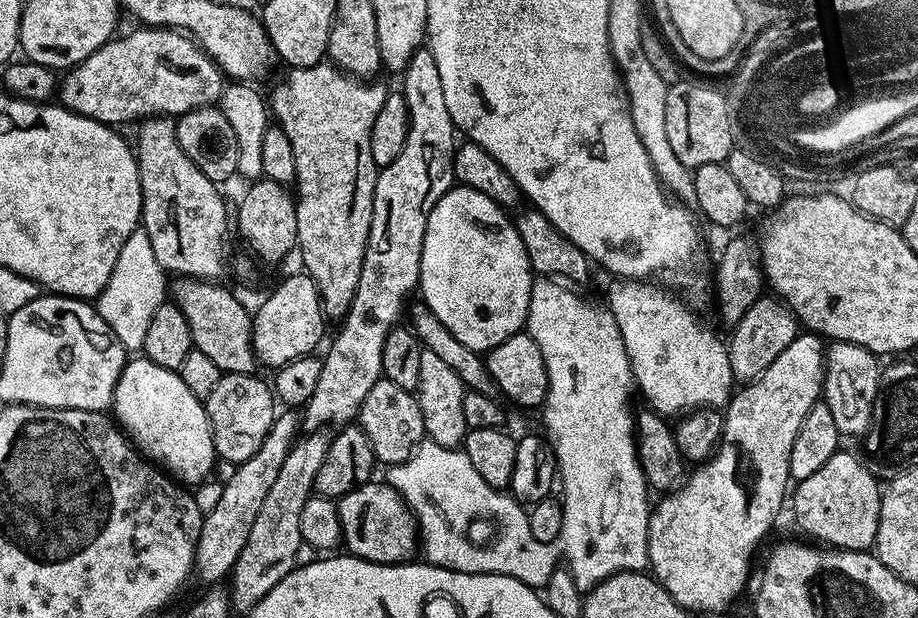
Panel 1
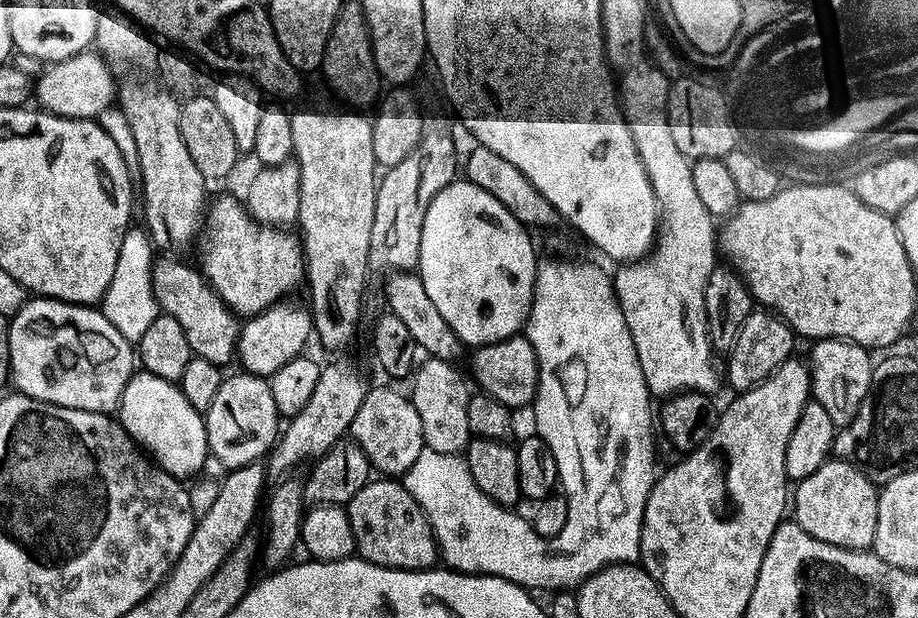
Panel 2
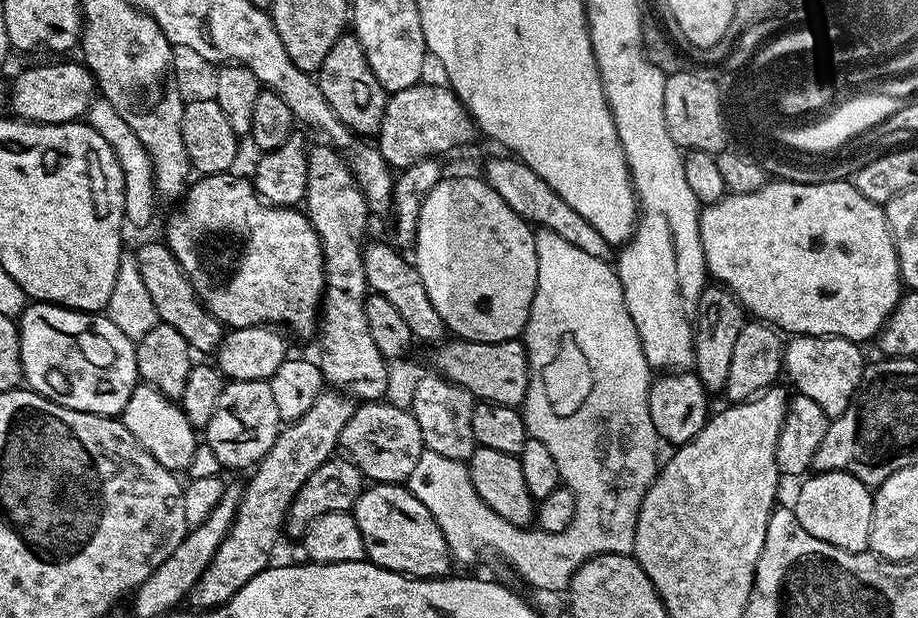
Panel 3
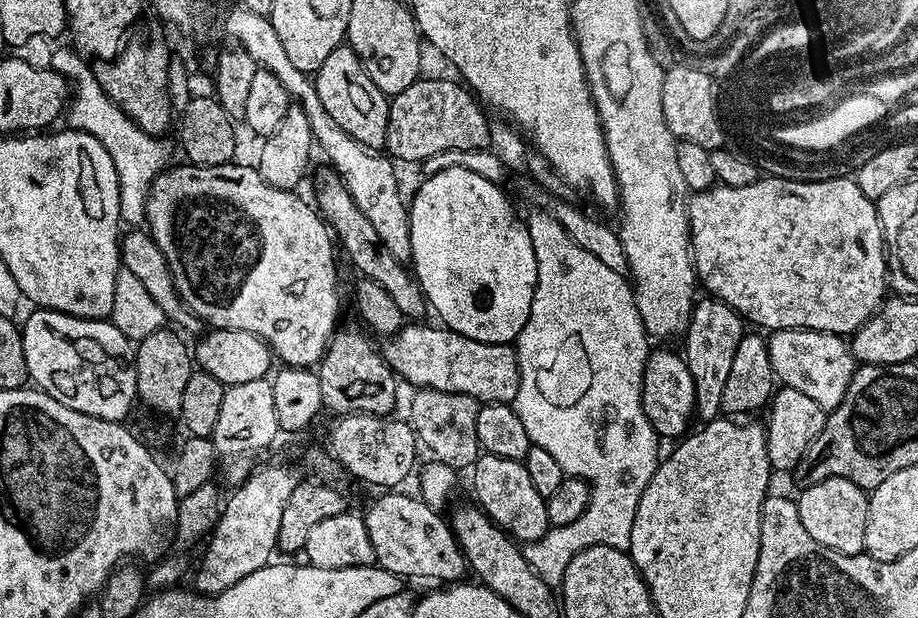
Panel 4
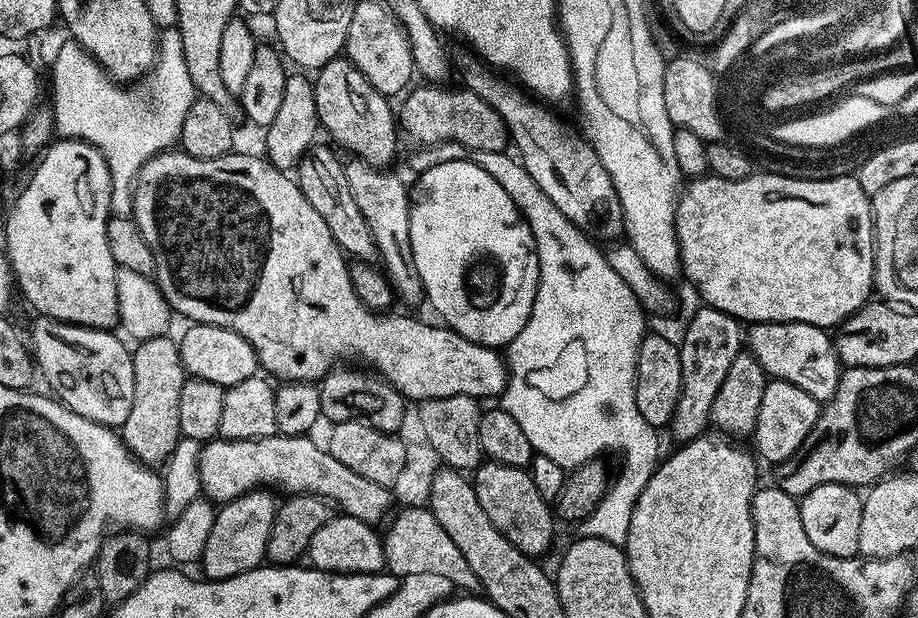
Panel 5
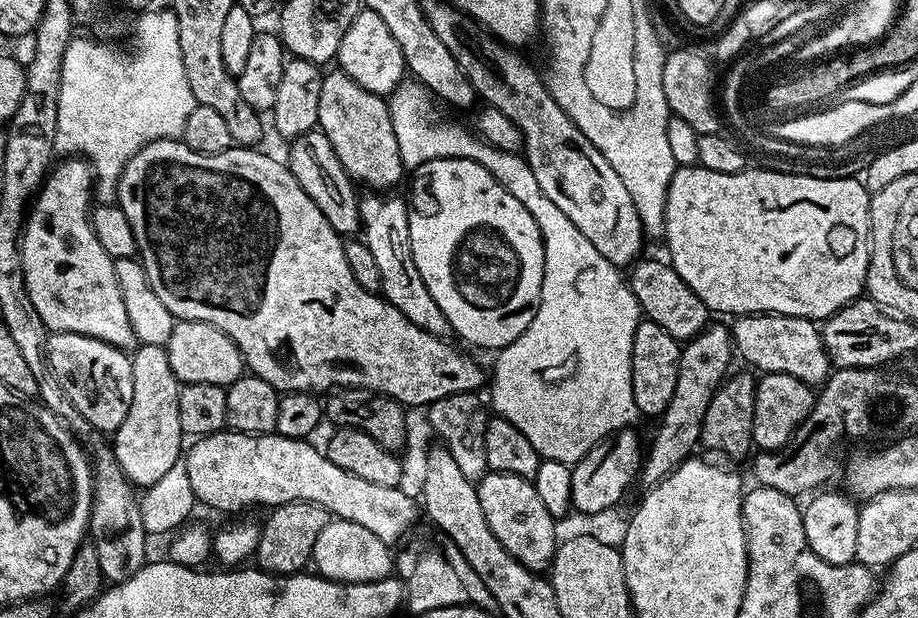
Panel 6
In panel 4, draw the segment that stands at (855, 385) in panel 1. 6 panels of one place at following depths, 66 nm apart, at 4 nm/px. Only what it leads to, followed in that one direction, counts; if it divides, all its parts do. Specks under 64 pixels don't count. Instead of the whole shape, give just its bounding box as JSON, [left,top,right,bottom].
[767,328,858,410]

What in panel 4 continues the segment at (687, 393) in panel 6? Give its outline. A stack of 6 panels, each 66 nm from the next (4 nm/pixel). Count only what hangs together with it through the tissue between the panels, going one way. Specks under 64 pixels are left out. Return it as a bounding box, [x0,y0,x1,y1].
[682,298,745,422]

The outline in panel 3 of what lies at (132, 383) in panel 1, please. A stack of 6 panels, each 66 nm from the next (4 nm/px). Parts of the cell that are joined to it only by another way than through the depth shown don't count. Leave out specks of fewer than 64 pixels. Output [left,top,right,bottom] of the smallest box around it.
[122,386,198,473]

